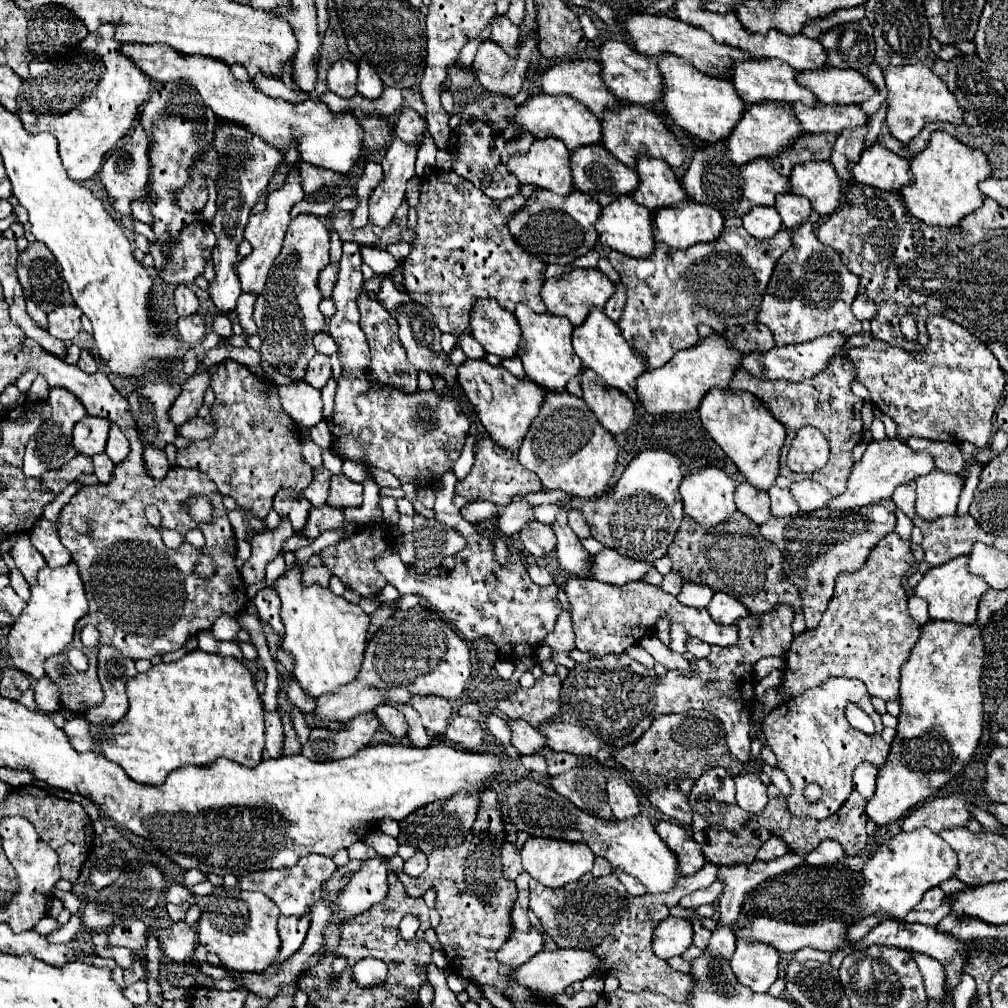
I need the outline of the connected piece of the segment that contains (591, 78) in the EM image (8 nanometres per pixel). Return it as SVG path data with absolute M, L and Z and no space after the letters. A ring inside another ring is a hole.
M575 60L575 62L561 62L551 66L547 72L537 72L535 74L535 84L543 88L547 94L565 94L575 98L577 102L585 104L591 108L591 112L601 120L605 110L613 110L617 106L617 98L609 92L609 88L601 80L601 64L593 60Z

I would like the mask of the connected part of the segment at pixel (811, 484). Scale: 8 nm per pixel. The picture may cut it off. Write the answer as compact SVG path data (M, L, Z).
M801 480L801 482L793 482L791 484L791 494L795 496L801 512L813 512L823 508L829 500L831 494L825 486L821 486L815 480Z

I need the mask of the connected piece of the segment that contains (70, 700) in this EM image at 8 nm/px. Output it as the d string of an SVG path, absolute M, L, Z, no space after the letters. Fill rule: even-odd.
M89 650L85 654L89 658L89 670L85 674L71 670L71 664L69 664L65 652L53 656L45 664L45 674L49 678L53 678L63 692L61 704L67 710L79 712L79 714L87 712L89 708L99 704L101 698L103 698L103 690L101 690L101 684L99 684L99 678L97 678L97 654L95 654L95 650ZM59 664L65 666L65 676L57 670Z

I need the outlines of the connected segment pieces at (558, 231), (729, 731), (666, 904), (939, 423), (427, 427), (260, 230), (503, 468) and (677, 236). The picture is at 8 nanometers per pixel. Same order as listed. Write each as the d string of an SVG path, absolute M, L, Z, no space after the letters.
M537 190L527 204L509 220L509 230L517 244L529 254L539 256L547 264L569 264L575 258L593 250L599 240L595 222L601 216L601 206L593 196L573 190L569 196L557 196L549 190Z
M777 604L765 614L737 618L737 644L727 648L711 646L707 658L689 662L691 674L687 676L677 670L669 670L659 678L653 668L645 668L625 652L575 664L561 686L561 716L553 722L541 724L539 732L545 736L547 748L553 752L591 756L603 768L623 770L623 766L615 762L613 750L637 742L657 714L677 714L691 708L703 708L721 720L729 752L742 763L748 763L750 718L755 700L755 664L765 656L787 654L793 640L791 622L793 608L789 604Z
M705 862L705 866L693 876L681 876L673 890L631 896L625 892L625 886L617 880L615 874L593 878L591 882L571 882L563 888L543 888L539 882L529 882L529 908L541 920L543 930L555 940L559 948L577 948L589 950L601 958L599 976L613 976L619 980L621 988L627 992L649 990L663 994L673 1002L687 1002L689 974L675 972L665 960L657 958L651 950L651 936L663 918L669 916L669 910L677 906L679 898L701 890L717 880L717 866Z
M933 314L927 318L926 328L929 343L921 352L907 352L903 348L889 346L881 340L871 340L863 348L851 348L849 358L853 358L859 370L857 380L871 392L875 406L897 424L897 438L901 442L911 436L953 444L969 440L979 450L983 450L989 446L989 438L993 436L993 414L1003 396L1005 374L997 358L989 352L989 348L977 336L973 336L953 320L941 314Z
M343 242L339 280L331 296L337 312L329 320L329 334L339 346L337 354L343 366L343 376L337 382L335 410L327 418L333 450L341 460L353 460L367 468L391 472L401 482L413 482L417 476L431 474L441 478L445 472L453 470L453 464L463 450L469 434L469 418L463 414L459 402L447 394L439 396L433 390L405 394L397 388L377 386L369 380L371 354L359 326L357 310L357 298L363 290L361 264L361 246L357 246L357 242Z
M293 168L289 172L289 180L287 184L283 186L283 190L275 190L273 194L267 196L267 208L261 212L261 214L253 214L249 216L249 222L245 226L245 232L243 236L251 242L253 246L253 252L245 258L241 258L239 266L237 266L237 276L241 280L241 288L243 292L251 292L251 294L261 294L263 288L265 288L265 280L267 280L267 274L269 274L269 268L273 266L273 260L277 258L277 254L281 252L281 244L283 244L283 238L285 238L285 232L291 224L291 208L301 202L305 198L305 192L301 190L301 180L299 180L299 174L297 170Z
M479 438L477 452L475 452L475 466L465 480L457 482L457 488L455 488L459 496L495 502L499 512L511 502L513 496L537 492L537 490L541 490L539 478L533 472L525 470L519 462L513 462L513 456L509 454L509 450L501 450L491 438Z
M685 200L655 214L655 242L685 250L693 244L713 242L723 234L723 216L711 206Z

